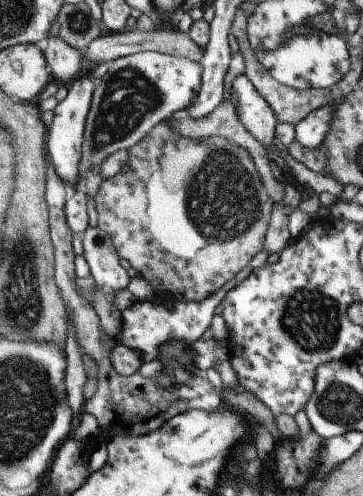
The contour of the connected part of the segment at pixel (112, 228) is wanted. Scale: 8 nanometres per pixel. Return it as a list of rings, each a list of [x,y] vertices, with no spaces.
[[[168,121],[153,126],[139,143],[128,149],[127,161],[123,167],[113,177],[101,183],[99,192],[93,200],[97,212],[96,227],[109,236],[117,255],[125,259],[130,267],[135,269],[137,275],[147,281],[161,298],[173,302],[200,302],[222,288],[229,279],[235,277],[251,261],[251,258],[262,250],[263,238],[273,205],[262,186],[253,160],[245,149],[217,135],[199,139],[183,137],[172,129]]]

